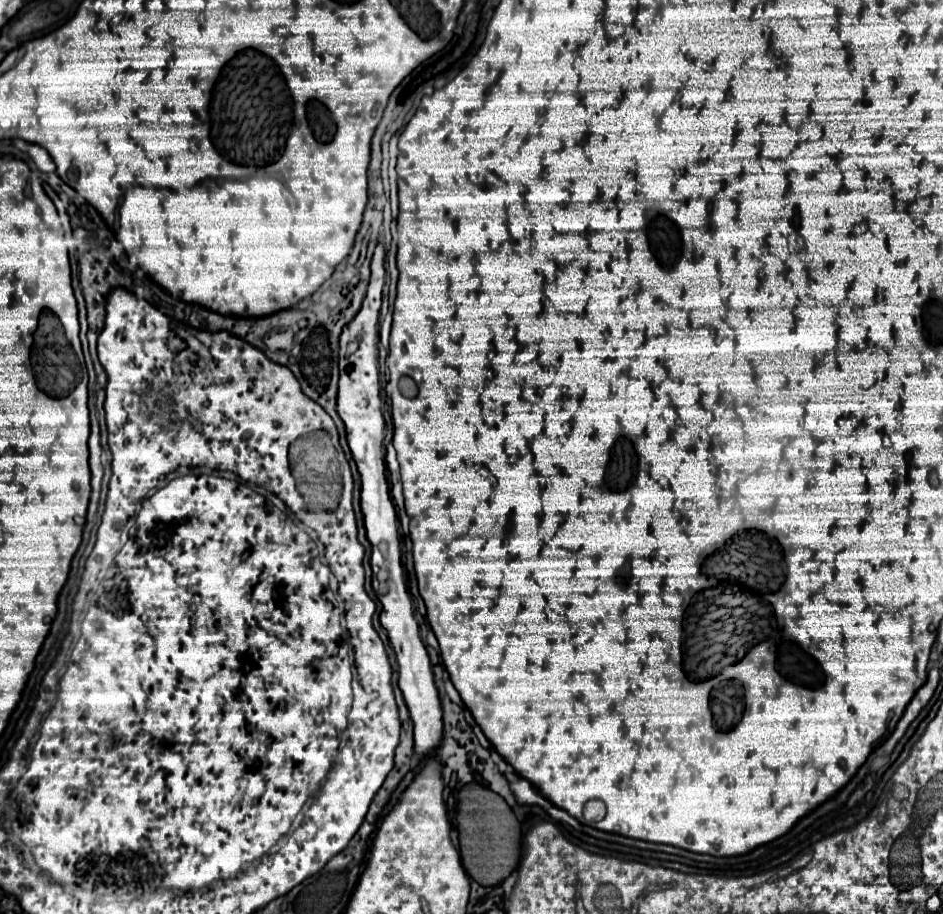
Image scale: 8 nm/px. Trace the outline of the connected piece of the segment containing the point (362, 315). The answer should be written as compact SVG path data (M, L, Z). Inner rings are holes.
M379 243L373 255L373 263L371 263L371 283L367 289L367 297L363 301L361 311L355 315L355 319L343 329L341 333L341 353L339 353L339 369L341 369L341 379L339 379L339 397L337 397L337 413L343 419L345 427L347 427L347 441L353 453L353 459L357 463L357 469L361 473L361 511L365 515L365 527L367 527L367 539L371 543L371 569L373 569L373 591L377 593L383 609L381 609L381 625L387 629L389 633L389 641L395 649L397 655L397 663L399 663L399 687L403 691L405 703L409 707L409 715L413 719L413 727L415 727L415 751L423 757L427 755L431 749L435 749L441 741L441 731L443 731L443 721L441 721L441 705L439 705L439 693L437 687L433 683L433 673L431 673L431 663L429 663L429 655L427 649L421 641L419 635L419 625L415 621L413 615L413 603L407 591L407 581L405 581L405 571L401 565L401 547L399 547L399 531L397 531L397 513L395 513L395 505L391 501L389 495L389 483L387 483L387 467L385 467L385 445L383 445L383 429L385 429L385 421L383 421L383 399L381 399L381 385L379 385L379 363L377 363L377 343L379 343L379 309L381 309L381 291L385 285L385 267L383 267L383 259L385 259L386 251L383 245ZM351 341L357 341L359 347L355 353L349 353L347 347Z

